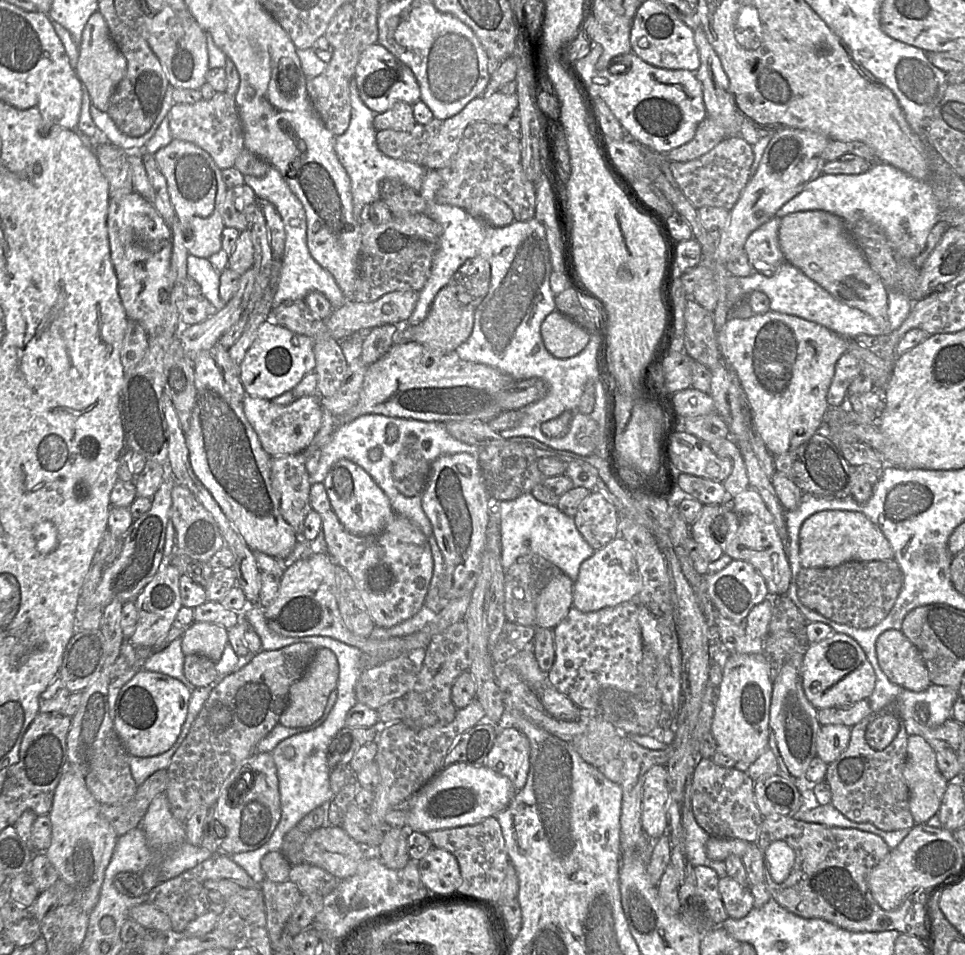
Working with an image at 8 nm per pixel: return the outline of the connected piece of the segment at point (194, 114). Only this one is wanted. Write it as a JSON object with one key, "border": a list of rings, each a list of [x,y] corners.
{"border":[[[216,92],[211,99],[198,102],[174,103],[166,118],[172,139],[191,142],[206,151],[220,169],[234,167],[235,160],[244,149],[243,128],[234,96]]]}

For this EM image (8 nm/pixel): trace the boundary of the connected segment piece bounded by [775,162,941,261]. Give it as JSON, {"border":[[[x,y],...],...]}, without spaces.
{"border":[[[874,162],[870,169],[862,174],[821,174],[808,184],[798,195],[786,202],[775,217],[803,211],[822,210],[841,217],[847,226],[854,226],[859,221],[868,221],[876,225],[887,237],[898,257],[914,261],[924,250],[929,232],[940,220],[941,207],[938,203],[934,184],[930,181],[917,180],[900,169],[882,162]]]}

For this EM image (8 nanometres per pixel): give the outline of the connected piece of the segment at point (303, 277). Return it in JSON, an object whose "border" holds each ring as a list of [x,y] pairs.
{"border":[[[269,166],[263,178],[245,175],[244,183],[255,192],[259,202],[267,201],[276,207],[285,227],[285,252],[282,258],[279,282],[273,299],[273,308],[288,300],[304,300],[313,291],[322,293],[334,310],[342,308],[346,303],[346,298],[333,275],[321,267],[311,256],[307,245],[307,218],[305,209],[300,200],[291,191],[280,172],[275,167]]]}

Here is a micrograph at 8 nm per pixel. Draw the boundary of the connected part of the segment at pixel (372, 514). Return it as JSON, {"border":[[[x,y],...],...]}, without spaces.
{"border":[[[341,459],[334,463],[323,481],[323,485],[339,521],[347,531],[354,535],[377,534],[397,515],[388,497],[371,476],[350,460]]]}

